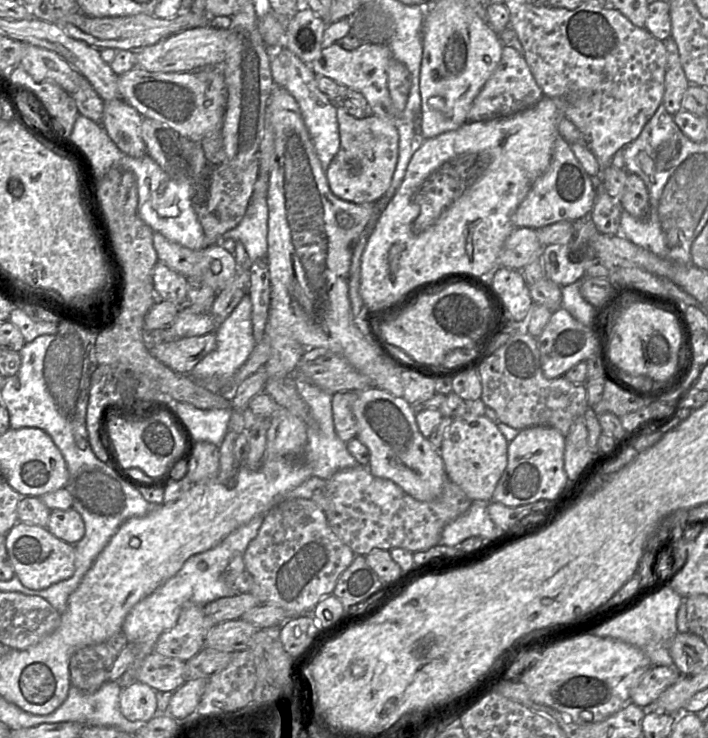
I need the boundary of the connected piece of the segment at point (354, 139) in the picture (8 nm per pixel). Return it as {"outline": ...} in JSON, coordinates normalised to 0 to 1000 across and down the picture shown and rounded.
{"outline":[[[476,142],[480,199],[460,232],[470,263],[503,276],[528,275],[547,259],[564,214],[564,182],[556,167],[530,154],[514,160],[494,156]]]}

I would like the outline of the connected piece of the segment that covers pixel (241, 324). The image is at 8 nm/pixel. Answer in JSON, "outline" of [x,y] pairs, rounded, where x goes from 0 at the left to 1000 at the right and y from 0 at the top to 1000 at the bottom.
{"outline":[[[347,398],[328,424],[305,443],[305,472],[281,489],[267,509],[275,516],[297,514],[301,509],[326,511],[349,489],[355,481],[362,463],[357,457],[356,442],[356,411]]]}

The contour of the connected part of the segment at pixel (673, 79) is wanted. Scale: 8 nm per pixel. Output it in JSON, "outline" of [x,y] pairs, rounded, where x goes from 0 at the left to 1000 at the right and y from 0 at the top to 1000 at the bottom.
{"outline":[[[946,49],[936,57],[942,69],[942,84],[935,140],[942,152],[951,157],[965,148],[963,133],[975,112],[966,99],[953,54]]]}

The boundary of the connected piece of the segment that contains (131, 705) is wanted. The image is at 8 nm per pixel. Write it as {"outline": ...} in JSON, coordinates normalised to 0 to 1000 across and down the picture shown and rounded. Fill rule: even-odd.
{"outline":[[[195,923],[182,925],[169,940],[169,962],[185,978],[212,977],[223,966],[220,936]]]}

